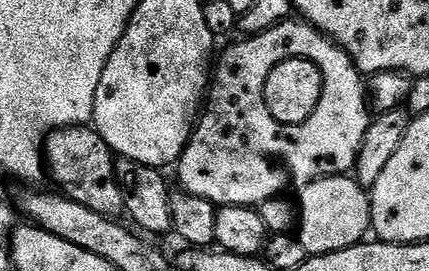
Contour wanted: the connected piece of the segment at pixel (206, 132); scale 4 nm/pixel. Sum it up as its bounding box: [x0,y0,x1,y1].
[177,21,373,208]

